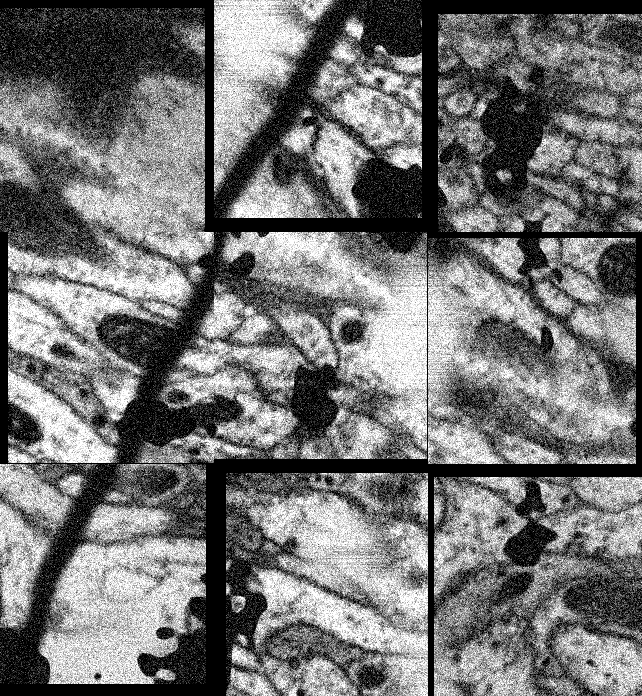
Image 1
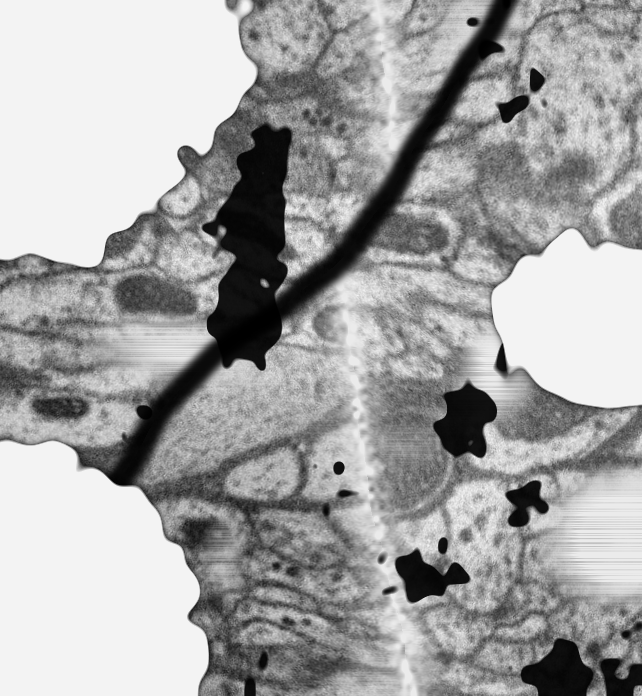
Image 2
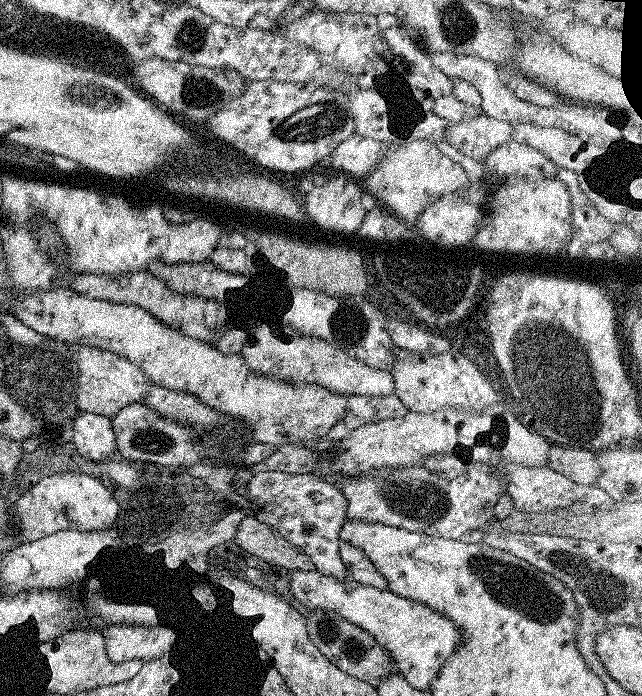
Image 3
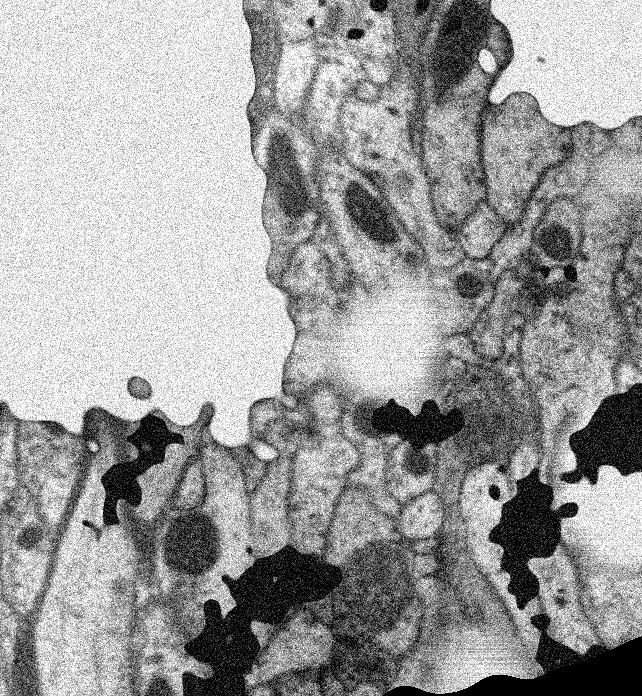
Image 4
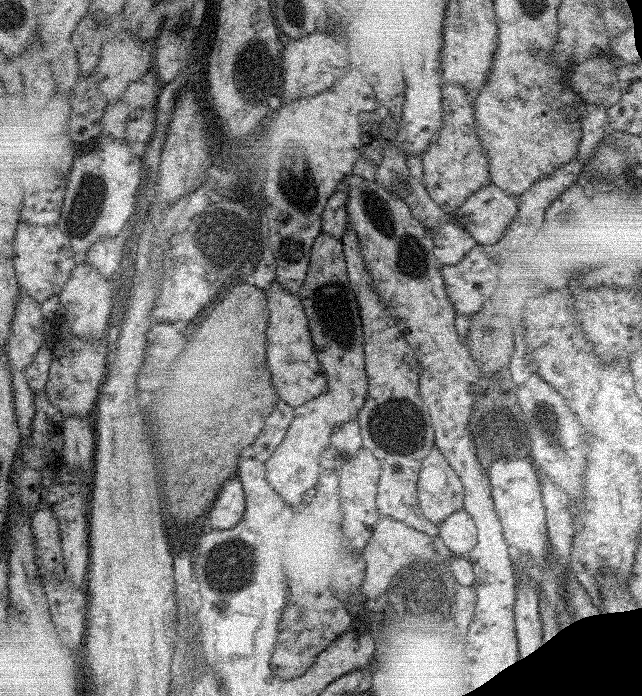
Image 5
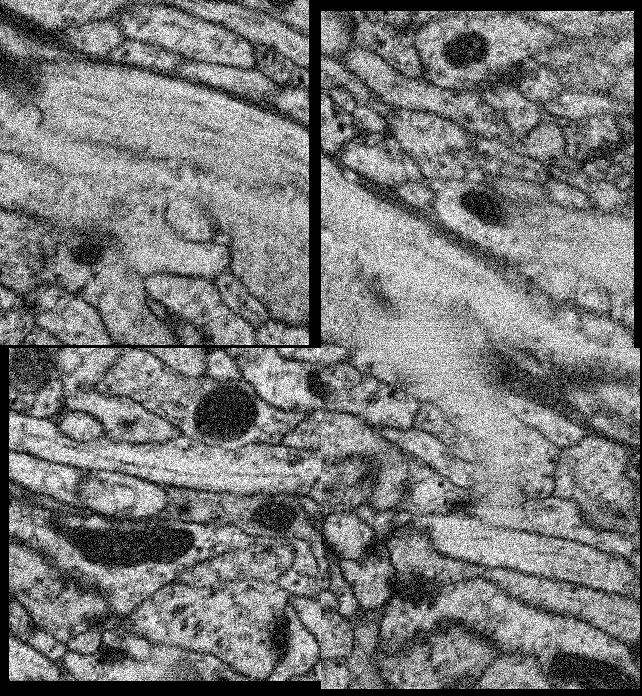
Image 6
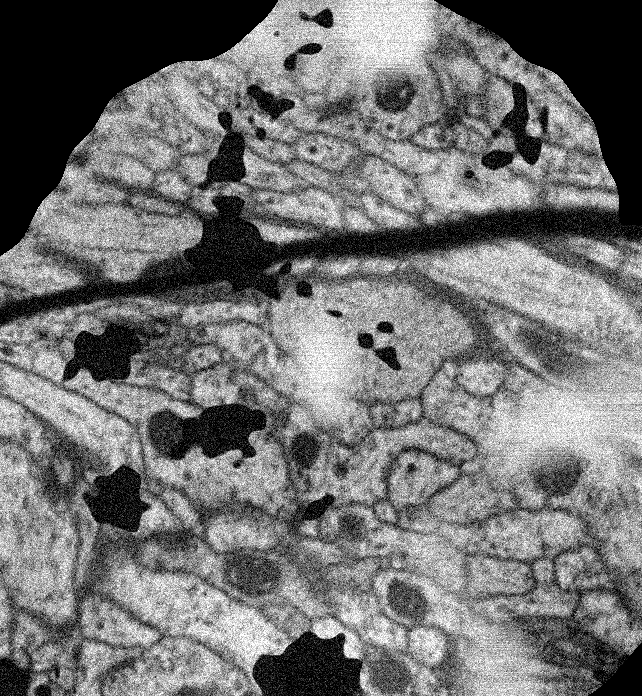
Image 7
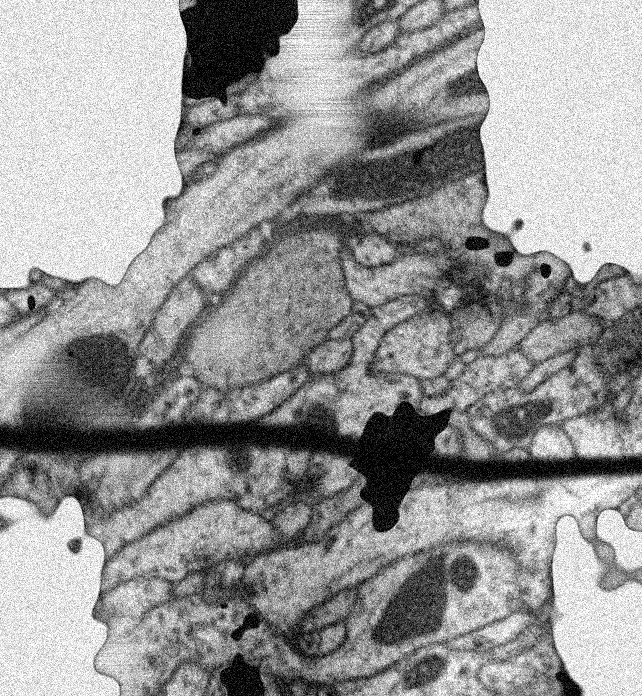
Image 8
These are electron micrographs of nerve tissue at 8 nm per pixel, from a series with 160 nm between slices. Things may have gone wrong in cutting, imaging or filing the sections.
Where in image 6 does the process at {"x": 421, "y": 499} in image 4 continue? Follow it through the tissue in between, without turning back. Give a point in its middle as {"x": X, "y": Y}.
{"x": 83, "y": 427}

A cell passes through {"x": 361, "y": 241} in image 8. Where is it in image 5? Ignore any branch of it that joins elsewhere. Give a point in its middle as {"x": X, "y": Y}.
{"x": 228, "y": 510}

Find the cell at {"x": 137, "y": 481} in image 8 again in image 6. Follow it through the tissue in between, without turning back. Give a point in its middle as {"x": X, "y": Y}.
{"x": 424, "y": 447}

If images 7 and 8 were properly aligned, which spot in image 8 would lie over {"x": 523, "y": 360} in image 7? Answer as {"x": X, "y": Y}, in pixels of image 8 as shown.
{"x": 395, "y": 204}

